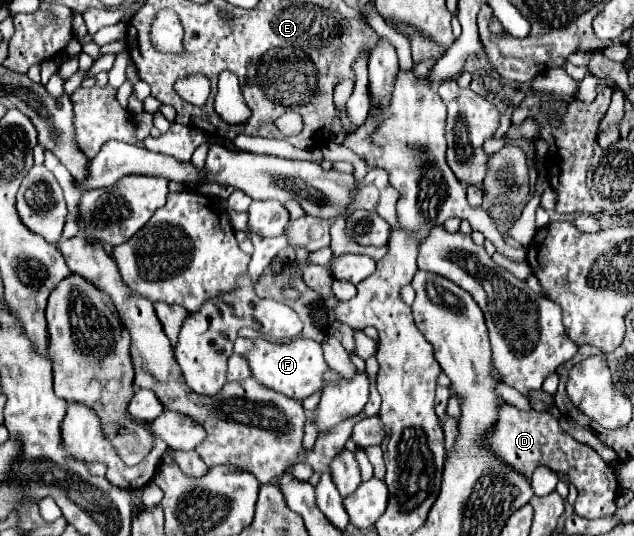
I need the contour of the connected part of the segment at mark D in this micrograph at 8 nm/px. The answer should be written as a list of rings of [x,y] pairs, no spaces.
[[[504,402],[498,406],[498,420],[494,424],[494,432],[490,432],[484,440],[488,450],[494,450],[496,458],[504,464],[512,466],[518,474],[528,478],[528,464],[548,466],[556,474],[566,474],[570,482],[578,488],[576,514],[588,520],[612,516],[616,512],[616,492],[618,482],[614,470],[586,444],[576,442],[572,436],[564,434],[558,426],[558,418],[546,412],[534,410],[518,410],[516,406]]]

